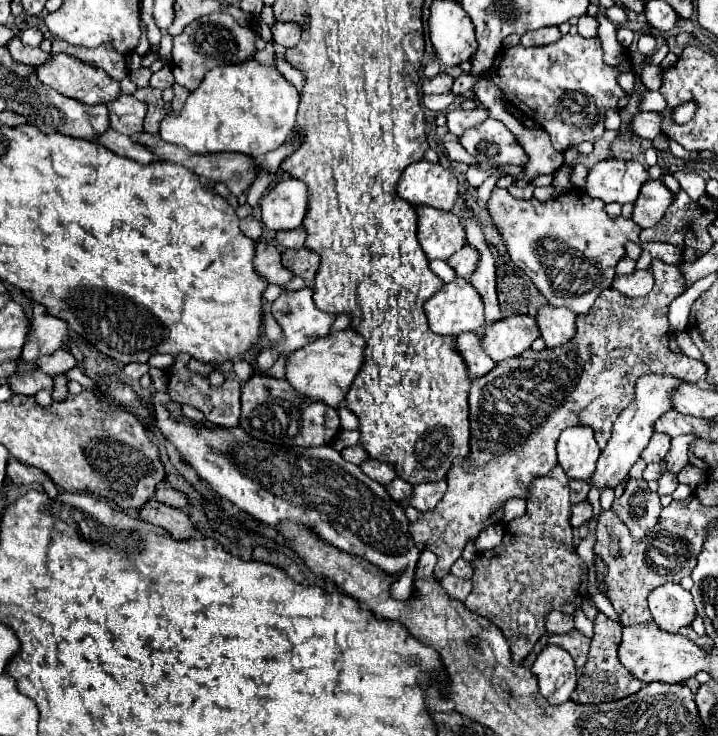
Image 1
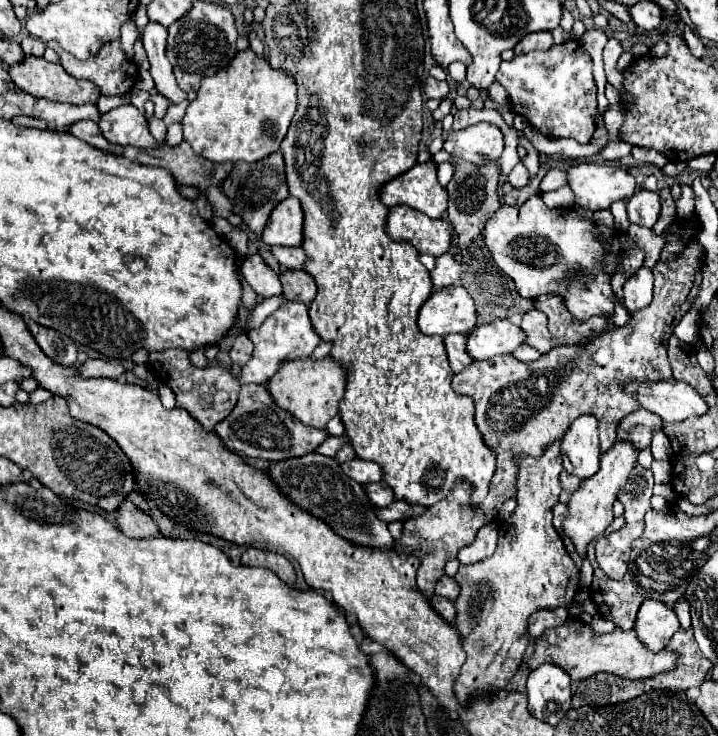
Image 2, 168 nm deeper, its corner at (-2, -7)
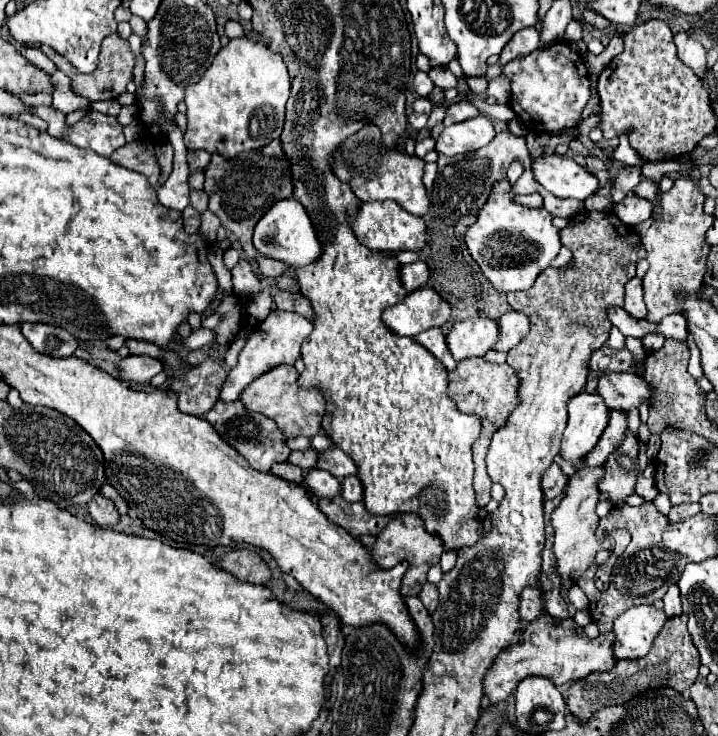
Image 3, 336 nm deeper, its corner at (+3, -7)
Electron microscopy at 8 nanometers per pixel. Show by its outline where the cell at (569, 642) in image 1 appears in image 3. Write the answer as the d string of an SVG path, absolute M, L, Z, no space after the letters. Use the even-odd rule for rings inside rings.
M541 615L539 619L531 621L523 631L523 641L517 645L509 645L503 649L489 671L483 677L483 695L487 697L485 707L493 707L505 701L517 687L519 681L525 677L537 675L547 677L555 685L579 681L593 671L607 671L613 669L613 633L599 635L597 639L589 639L581 627L577 627L571 619L553 619L549 615Z

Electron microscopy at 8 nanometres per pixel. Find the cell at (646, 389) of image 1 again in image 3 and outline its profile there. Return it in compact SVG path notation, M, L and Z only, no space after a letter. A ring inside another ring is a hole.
M601 467L579 469L571 477L571 483L567 485L565 499L559 503L559 507L551 515L551 523L555 529L553 553L557 559L557 573L561 577L561 593L569 591L577 583L577 579L595 563L597 551L605 549L605 545L601 545L595 539L595 529L599 525L599 517L595 513L595 505L599 501L597 499L597 493L599 493L597 479L601 479Z

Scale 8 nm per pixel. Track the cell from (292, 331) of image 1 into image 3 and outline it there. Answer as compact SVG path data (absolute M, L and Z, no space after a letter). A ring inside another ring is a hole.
M273 311L261 325L259 329L247 339L243 351L239 353L239 363L235 369L229 371L221 391L219 391L219 401L237 401L241 391L259 375L271 371L277 365L293 365L301 357L301 343L309 337L311 333L311 323L297 315L297 313L287 313L287 311Z

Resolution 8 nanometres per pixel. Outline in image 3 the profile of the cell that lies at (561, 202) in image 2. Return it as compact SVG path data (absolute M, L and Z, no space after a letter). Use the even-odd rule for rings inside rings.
M529 193L529 195L515 195L517 203L525 207L543 207L543 197L539 193Z

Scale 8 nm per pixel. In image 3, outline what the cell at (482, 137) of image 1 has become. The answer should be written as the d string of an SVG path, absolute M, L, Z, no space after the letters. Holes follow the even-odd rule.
M477 115L443 129L437 139L437 151L449 157L465 155L485 147L495 135L495 129L487 115Z

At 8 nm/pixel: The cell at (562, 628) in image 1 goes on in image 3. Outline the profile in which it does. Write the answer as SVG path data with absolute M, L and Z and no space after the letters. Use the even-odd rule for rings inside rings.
M529 585L523 589L519 613L521 613L523 621L533 621L543 615L543 599L541 599L541 593L535 585Z

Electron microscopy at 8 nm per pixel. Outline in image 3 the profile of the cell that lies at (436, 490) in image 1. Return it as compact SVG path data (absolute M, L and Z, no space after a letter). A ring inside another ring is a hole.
M339 495L321 497L319 505L335 525L353 533L353 537L377 535L385 527L385 523L389 523L391 519L391 517L375 517L363 507L363 503L349 503Z

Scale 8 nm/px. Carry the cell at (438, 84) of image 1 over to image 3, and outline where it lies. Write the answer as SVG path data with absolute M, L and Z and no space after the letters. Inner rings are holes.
M417 71L415 77L413 77L413 91L419 95L419 97L429 97L429 93L433 91L433 81L429 79L427 73L423 71Z

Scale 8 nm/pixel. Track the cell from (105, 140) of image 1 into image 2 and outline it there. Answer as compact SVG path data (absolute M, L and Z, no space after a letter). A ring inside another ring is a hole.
M90 121L76 123L76 127L72 127L72 129L70 129L70 133L74 133L74 137L78 137L78 139L86 141L88 145L92 145L92 147L96 147L96 149L100 149L100 151L104 151L104 153L122 155L122 151L124 151L124 147L122 147L122 145L108 143L108 141L102 137L102 133L100 133L100 129L98 129L98 125L96 125L96 123L90 123Z

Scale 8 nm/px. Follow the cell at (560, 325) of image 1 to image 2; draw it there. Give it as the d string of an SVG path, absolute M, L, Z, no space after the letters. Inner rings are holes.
M528 311L520 323L520 327L526 331L526 343L540 353L548 353L554 343L552 343L552 333L548 329L548 317L542 311Z

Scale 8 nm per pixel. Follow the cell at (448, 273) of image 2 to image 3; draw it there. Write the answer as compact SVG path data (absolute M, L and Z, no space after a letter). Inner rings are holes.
M415 261L415 263L409 263L409 265L401 265L399 275L401 275L401 285L407 291L415 291L415 289L419 289L427 283L429 267L423 261Z

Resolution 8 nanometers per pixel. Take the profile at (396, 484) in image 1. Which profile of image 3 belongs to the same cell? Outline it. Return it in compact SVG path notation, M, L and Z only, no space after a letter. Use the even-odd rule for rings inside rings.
M349 475L341 481L341 497L345 501L363 501L363 487L361 487L361 481L355 477L355 475Z

